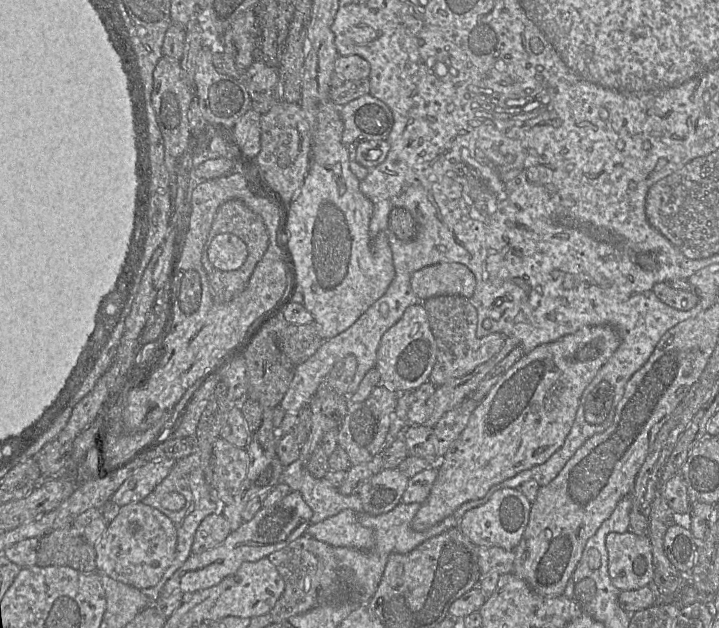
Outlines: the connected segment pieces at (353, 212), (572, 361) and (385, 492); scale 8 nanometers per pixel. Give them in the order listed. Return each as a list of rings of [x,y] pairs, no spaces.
[[[328,99],[322,106],[318,113],[318,123],[315,135],[313,135],[311,146],[311,158],[308,173],[304,179],[303,185],[295,196],[295,198],[289,203],[289,215],[288,215],[288,247],[293,256],[296,270],[297,280],[300,290],[304,297],[303,305],[312,314],[313,322],[316,325],[317,331],[324,339],[330,339],[342,333],[353,325],[356,320],[380,297],[382,297],[387,291],[389,285],[395,277],[395,268],[393,263],[392,250],[389,245],[388,239],[384,232],[380,232],[372,237],[370,232],[370,220],[373,215],[372,202],[360,191],[360,181],[354,175],[350,169],[348,147],[342,142],[342,133],[344,125],[340,115],[340,107],[337,107],[331,99]]]
[[[594,325],[523,354],[477,405],[466,428],[438,461],[437,479],[428,499],[415,515],[412,528],[425,531],[453,515],[463,503],[483,498],[494,485],[545,463],[563,446],[575,421],[584,390],[619,345],[620,336],[612,326]]]
[[[382,469],[373,475],[358,492],[366,513],[377,516],[387,513],[402,502],[409,478],[399,469]]]

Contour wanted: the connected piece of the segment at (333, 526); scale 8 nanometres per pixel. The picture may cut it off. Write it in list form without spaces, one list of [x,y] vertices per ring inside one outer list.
[[[350,509],[322,522],[310,524],[306,534],[333,547],[369,550],[375,544],[373,530],[361,525],[356,514]]]

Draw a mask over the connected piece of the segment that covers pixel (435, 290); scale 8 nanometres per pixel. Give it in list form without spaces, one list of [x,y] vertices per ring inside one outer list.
[[[439,262],[411,276],[411,287],[421,300],[436,296],[460,295],[470,299],[476,288],[473,272],[458,262]]]

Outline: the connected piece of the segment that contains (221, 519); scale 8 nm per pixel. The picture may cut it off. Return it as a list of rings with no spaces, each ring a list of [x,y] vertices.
[[[221,512],[206,516],[195,532],[192,553],[201,553],[220,545],[231,532],[229,522]]]

